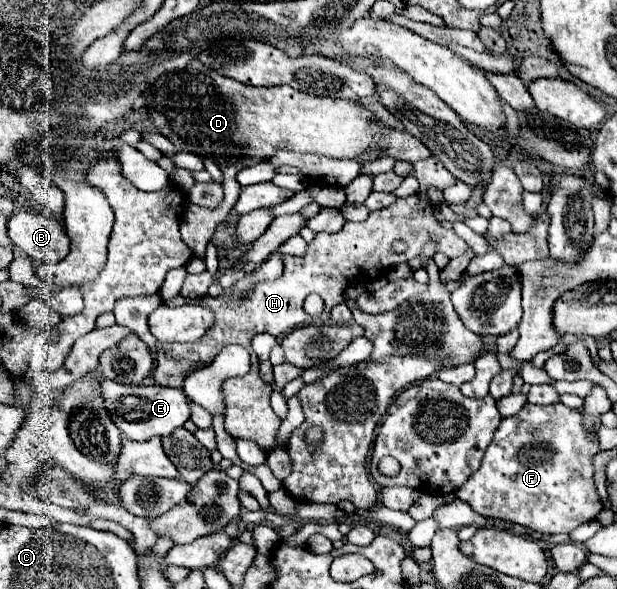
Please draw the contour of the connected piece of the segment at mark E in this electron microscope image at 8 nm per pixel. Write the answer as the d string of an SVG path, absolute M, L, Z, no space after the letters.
M99 379L99 391L105 401L105 409L109 411L109 417L115 421L119 431L133 441L167 437L177 427L181 427L191 415L183 389L171 389L171 387L159 387L159 385L153 385L153 387L121 385L109 379Z

